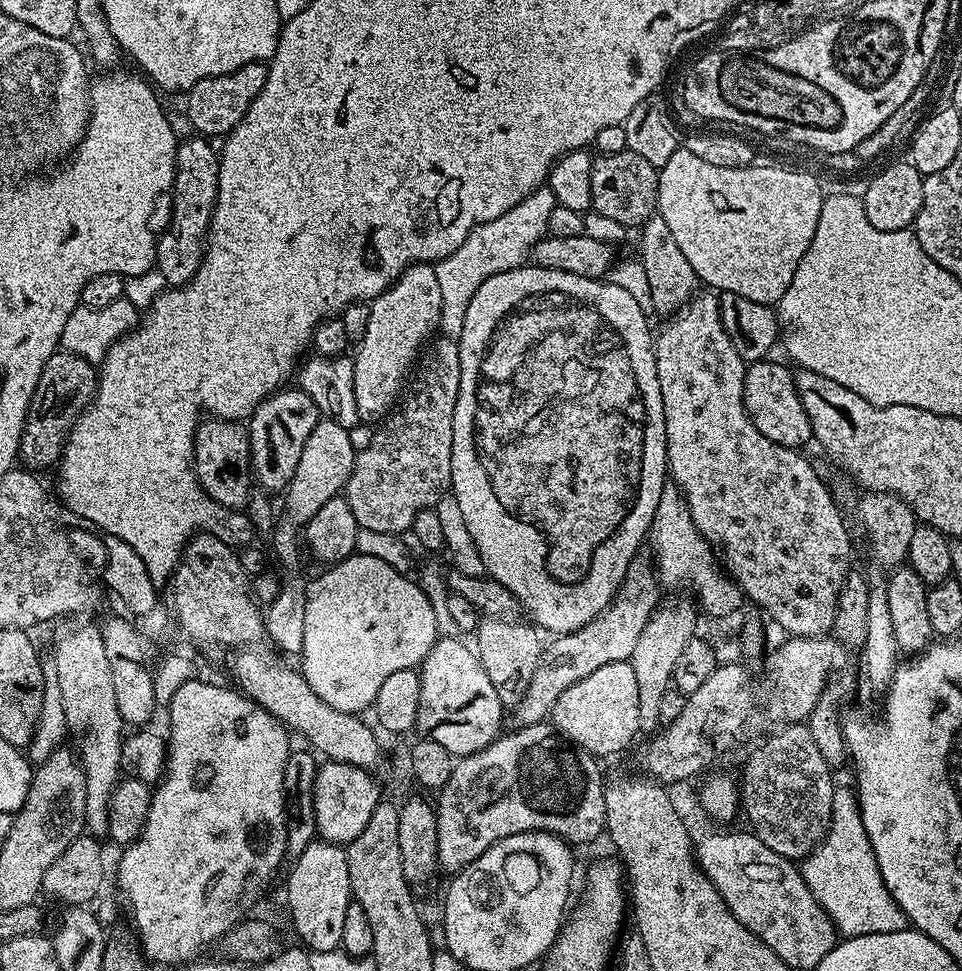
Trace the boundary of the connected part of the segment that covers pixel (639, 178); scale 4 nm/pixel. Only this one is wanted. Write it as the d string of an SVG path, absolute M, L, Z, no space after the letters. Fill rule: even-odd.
M630 151L597 155L590 170L591 211L623 224L625 229L639 229L652 216L657 215L656 199L660 173L646 158Z

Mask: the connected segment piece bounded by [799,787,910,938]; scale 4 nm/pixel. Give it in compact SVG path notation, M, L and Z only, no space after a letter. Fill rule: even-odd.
M837 787L832 793L832 821L828 827L828 833L824 835L824 841L811 852L809 856L805 856L802 863L799 865L802 878L806 882L806 886L810 890L810 894L814 894L814 898L822 906L822 910L826 910L826 914L831 918L832 925L835 926L837 933L841 937L847 938L849 936L861 936L862 934L890 934L897 932L903 928L909 927L910 921L906 913L904 913L898 906L898 902L892 897L892 892L886 890L886 882L882 882L882 874L878 870L878 862L874 850L870 846L870 838L866 834L866 826L860 817L860 806L856 799L855 791L851 787L840 788Z

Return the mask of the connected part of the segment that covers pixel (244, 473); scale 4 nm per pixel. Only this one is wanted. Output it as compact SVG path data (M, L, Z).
M201 419L196 428L194 454L196 478L204 488L204 493L216 499L222 506L243 509L254 488L254 480L250 475L252 451L248 445L247 427L234 420Z

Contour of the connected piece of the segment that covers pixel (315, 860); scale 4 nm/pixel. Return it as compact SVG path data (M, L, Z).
M316 838L291 863L292 873L288 876L288 912L292 915L292 924L296 927L297 934L300 935L299 943L313 952L339 949L342 925L346 923L346 910L353 903L347 851L339 844L329 844L327 840Z

